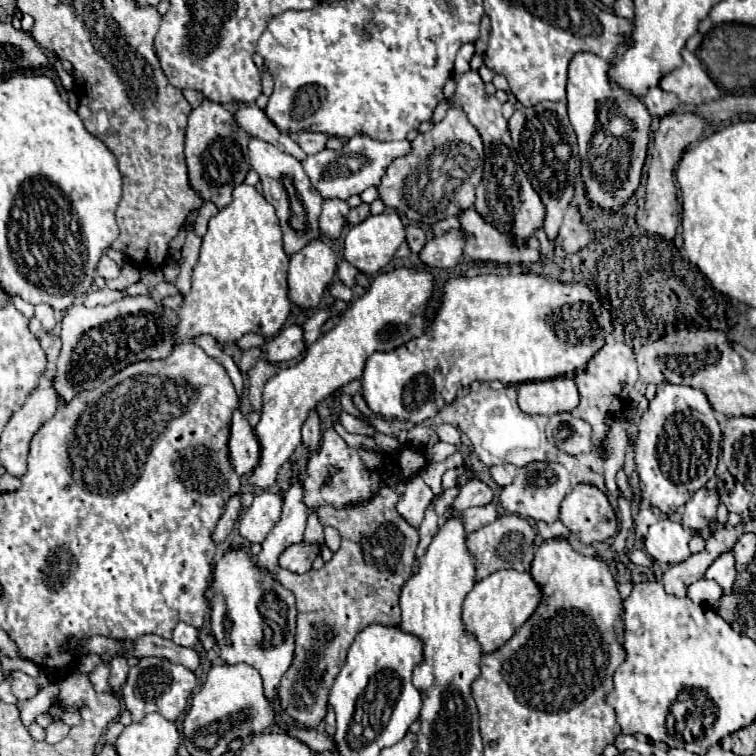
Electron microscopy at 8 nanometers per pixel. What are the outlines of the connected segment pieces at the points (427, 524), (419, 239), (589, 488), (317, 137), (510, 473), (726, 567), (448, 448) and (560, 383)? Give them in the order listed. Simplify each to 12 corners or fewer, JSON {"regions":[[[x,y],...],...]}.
{"regions":[[[431,500],[419,526],[417,560],[425,554],[437,532],[437,514]],[[407,226],[407,244],[419,254],[427,238],[419,226]],[[577,484],[561,522],[591,544],[617,534],[607,494]],[[301,132],[299,146],[307,154],[325,150],[327,134]],[[513,464],[491,466],[491,476],[499,486],[511,484],[517,468]],[[731,552],[721,554],[705,578],[731,592],[737,570]],[[437,442],[425,448],[429,462],[441,462],[455,452],[453,444]],[[565,376],[519,384],[519,408],[553,416],[579,406]]]}

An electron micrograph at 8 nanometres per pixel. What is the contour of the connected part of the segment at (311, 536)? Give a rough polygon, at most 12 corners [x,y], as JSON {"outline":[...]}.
{"outline":[[309,514],[305,540],[325,546],[317,514]]}

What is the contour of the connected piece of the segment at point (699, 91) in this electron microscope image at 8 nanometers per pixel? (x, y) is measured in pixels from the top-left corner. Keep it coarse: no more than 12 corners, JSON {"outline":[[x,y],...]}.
{"outline":[[687,50],[683,66],[659,88],[687,106],[719,100],[723,92]]}

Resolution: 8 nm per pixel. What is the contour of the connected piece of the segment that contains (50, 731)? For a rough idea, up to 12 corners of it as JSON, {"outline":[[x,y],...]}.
{"outline":[[51,722],[45,728],[45,742],[55,744],[63,740],[69,726]]}

